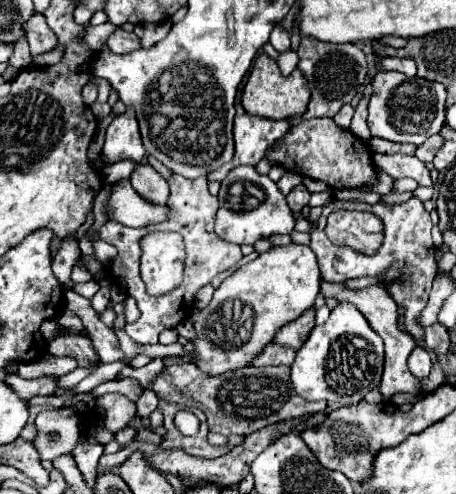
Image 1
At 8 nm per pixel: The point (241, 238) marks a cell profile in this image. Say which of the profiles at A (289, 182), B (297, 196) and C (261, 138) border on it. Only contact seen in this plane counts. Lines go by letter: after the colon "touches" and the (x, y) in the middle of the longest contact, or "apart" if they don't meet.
A: touches (280, 189)
B: touches (288, 205)
C: touches (236, 167)

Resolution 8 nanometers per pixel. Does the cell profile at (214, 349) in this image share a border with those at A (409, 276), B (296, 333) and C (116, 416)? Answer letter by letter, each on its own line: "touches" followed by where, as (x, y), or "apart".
A: touches (316, 261)
B: touches (291, 322)
C: apart

